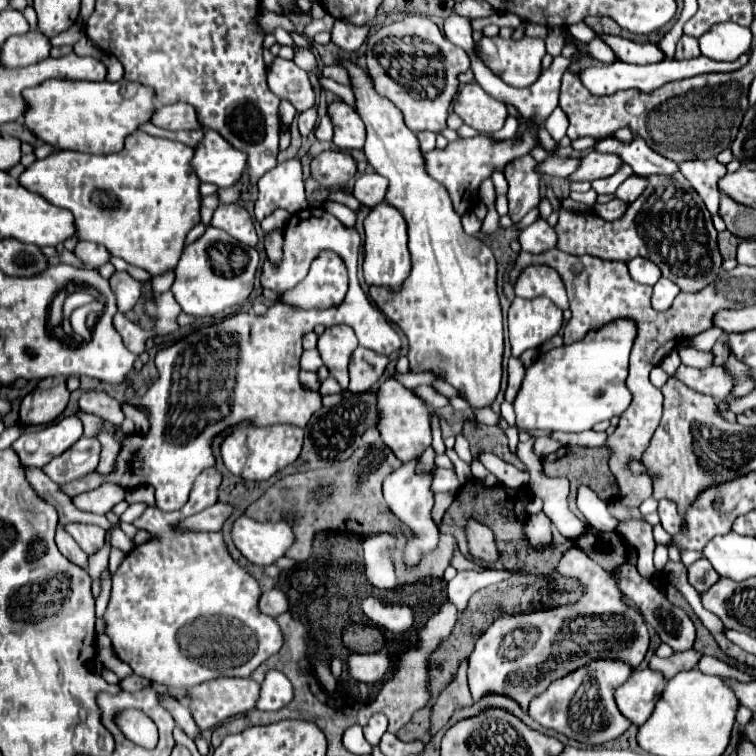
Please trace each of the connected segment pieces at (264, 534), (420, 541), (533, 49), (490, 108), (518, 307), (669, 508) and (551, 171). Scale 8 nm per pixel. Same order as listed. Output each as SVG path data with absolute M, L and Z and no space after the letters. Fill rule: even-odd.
M239 516L231 526L231 538L237 550L253 564L269 566L281 558L293 544L293 532L287 524L255 522L247 516Z
M415 460L405 462L397 472L389 474L383 482L383 496L387 500L389 510L413 532L411 538L407 538L405 552L403 552L403 564L411 570L419 564L419 560L429 554L431 550L437 548L439 544L439 530L437 524L431 518L431 508L433 508L433 494L429 490L431 486L431 476L425 474L415 474Z
M523 36L521 40L481 38L477 54L505 84L515 88L531 86L541 74L545 42L541 38Z
M469 82L459 90L453 110L467 126L479 132L501 130L507 118L505 104L489 96L477 82Z
M515 296L509 308L509 340L513 348L513 356L519 356L521 352L529 348L539 348L545 340L553 338L563 326L563 310L557 308L547 296L537 296L537 298L519 298Z
M659 500L659 516L665 532L669 532L671 536L681 530L681 516L671 500Z
M549 156L545 158L543 162L537 164L537 172L539 174L549 174L549 176L559 176L559 178L565 178L569 176L571 172L575 172L579 160L573 160L573 158L555 158L555 156Z

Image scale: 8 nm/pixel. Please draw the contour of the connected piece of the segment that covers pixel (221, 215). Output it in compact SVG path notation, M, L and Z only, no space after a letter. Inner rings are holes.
M229 204L229 206L219 206L213 214L211 226L227 232L229 236L237 238L239 242L255 248L259 238L253 226L251 214L241 206L241 204Z

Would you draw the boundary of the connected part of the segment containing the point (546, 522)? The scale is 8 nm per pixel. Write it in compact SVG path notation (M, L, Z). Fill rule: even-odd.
M533 514L525 522L525 536L535 550L551 544L551 520L545 514Z

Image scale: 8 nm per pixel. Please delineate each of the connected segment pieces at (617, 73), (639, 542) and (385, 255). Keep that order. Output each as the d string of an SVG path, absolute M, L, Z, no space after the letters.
M741 54L737 60L733 62L717 62L717 60L709 60L707 56L699 56L699 58L691 58L691 60L663 60L657 64L647 64L647 66L637 66L637 64L627 64L627 62L613 62L613 64L605 64L601 68L585 68L579 72L579 80L581 84L595 96L607 96L607 94L615 94L619 90L641 90L641 92L653 92L655 88L673 82L673 80L681 80L681 78L689 78L695 74L705 74L705 72L731 72L731 70L739 70L741 66L745 66L749 60L749 54Z
M629 518L619 522L617 534L637 550L637 570L645 580L653 580L657 570L653 566L655 542L651 534L651 524L645 518Z
M379 202L377 206L371 208L367 218L363 220L367 244L365 244L365 262L363 262L363 274L367 284L377 284L377 286L391 286L399 288L405 276L409 274L411 260L409 260L409 250L407 250L407 230L405 230L405 218L403 214L393 208L387 202Z

